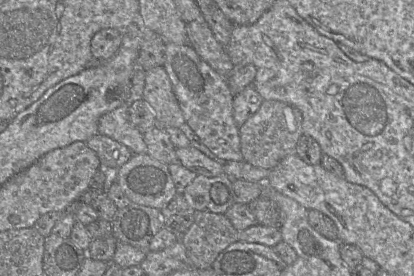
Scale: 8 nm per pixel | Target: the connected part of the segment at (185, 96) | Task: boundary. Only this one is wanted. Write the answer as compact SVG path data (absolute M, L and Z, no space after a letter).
M166 43L163 65L183 112L185 122L221 162L243 161L239 126L233 117L233 99L227 80L205 62L190 44Z

